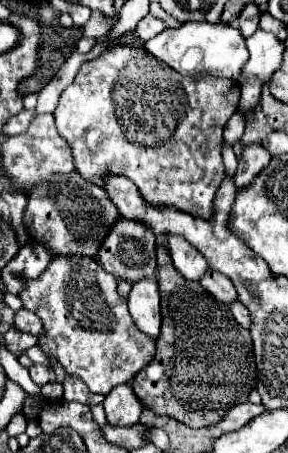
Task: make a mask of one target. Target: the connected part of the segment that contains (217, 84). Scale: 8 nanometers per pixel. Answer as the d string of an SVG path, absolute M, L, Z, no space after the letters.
M113 46L99 58L85 62L73 84L65 88L55 108L59 134L71 142L77 172L103 186L107 174L125 176L139 186L147 202L169 204L191 216L211 218L213 200L223 182L223 130L239 104L239 84L225 78L179 76L159 58L151 58L145 48Z

